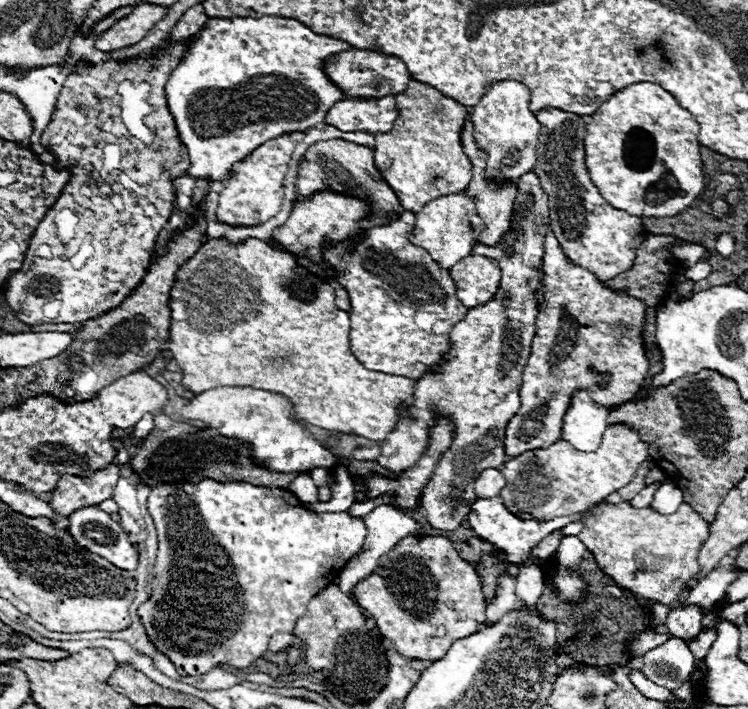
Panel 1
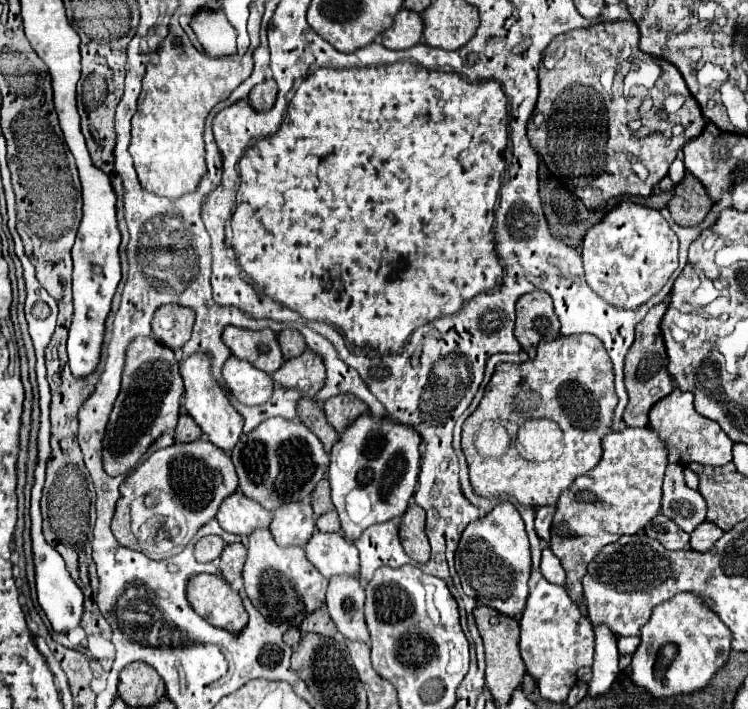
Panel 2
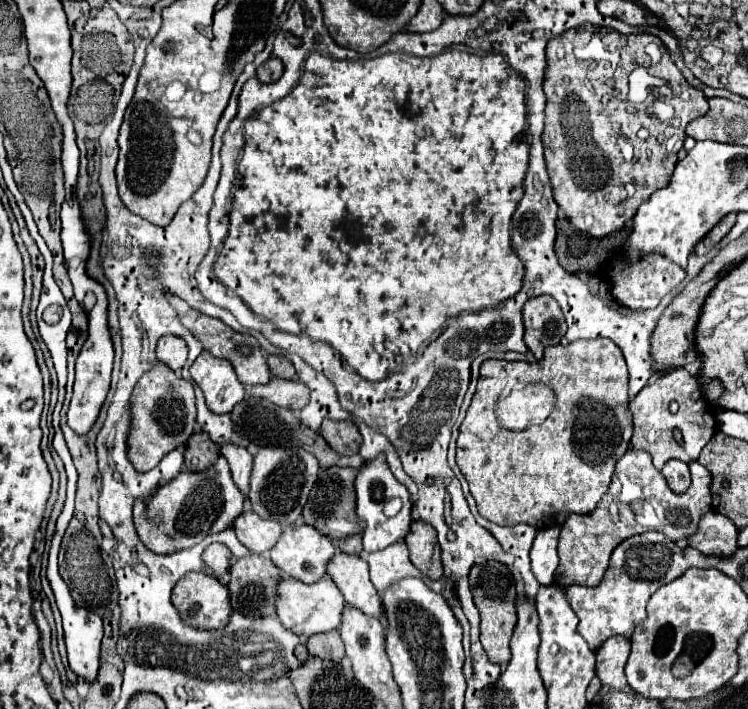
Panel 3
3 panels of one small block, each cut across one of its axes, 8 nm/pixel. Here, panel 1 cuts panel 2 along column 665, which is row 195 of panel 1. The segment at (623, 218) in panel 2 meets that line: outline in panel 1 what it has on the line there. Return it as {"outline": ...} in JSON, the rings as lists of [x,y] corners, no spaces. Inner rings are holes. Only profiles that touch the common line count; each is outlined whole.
{"outline":[[[292,132],[292,134],[282,134],[274,140],[264,142],[250,158],[244,158],[234,166],[234,174],[222,182],[224,190],[220,192],[218,198],[218,208],[216,208],[216,220],[230,224],[230,226],[256,226],[262,224],[270,218],[274,218],[284,202],[284,176],[290,164],[290,158],[294,154],[294,148],[298,142],[302,142],[304,132]]]}

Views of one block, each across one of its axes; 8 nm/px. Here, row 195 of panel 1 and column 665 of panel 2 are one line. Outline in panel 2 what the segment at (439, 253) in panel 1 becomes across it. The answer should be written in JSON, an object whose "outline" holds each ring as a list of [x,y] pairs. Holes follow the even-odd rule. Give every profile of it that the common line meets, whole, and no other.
{"outline":[[[626,428],[606,434],[602,446],[604,456],[600,464],[596,470],[578,476],[558,498],[552,522],[550,548],[566,570],[564,588],[576,604],[584,600],[582,578],[588,562],[592,562],[606,544],[616,542],[624,534],[640,532],[660,512],[662,502],[662,478],[668,460],[666,448],[656,434],[646,428]]]}

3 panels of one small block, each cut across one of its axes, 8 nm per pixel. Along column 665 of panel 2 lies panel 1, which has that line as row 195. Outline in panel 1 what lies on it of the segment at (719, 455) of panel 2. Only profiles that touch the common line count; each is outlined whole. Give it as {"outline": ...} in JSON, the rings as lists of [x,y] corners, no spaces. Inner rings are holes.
{"outline":[[[410,78],[408,90],[396,96],[396,102],[398,118],[392,130],[376,134],[374,162],[388,186],[398,194],[400,204],[410,212],[420,212],[432,198],[454,194],[470,184],[472,164],[462,146],[462,128],[468,110],[434,86],[414,78]]]}

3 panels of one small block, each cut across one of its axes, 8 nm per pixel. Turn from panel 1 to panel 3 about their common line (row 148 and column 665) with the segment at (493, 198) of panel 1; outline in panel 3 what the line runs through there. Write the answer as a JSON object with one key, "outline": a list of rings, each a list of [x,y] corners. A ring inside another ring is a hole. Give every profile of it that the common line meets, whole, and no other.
{"outline":[[[670,460],[666,462],[666,466],[662,468],[662,474],[666,476],[666,482],[670,486],[672,492],[682,494],[684,490],[688,490],[690,486],[690,472],[688,472],[688,464],[680,462],[680,460]]]}

